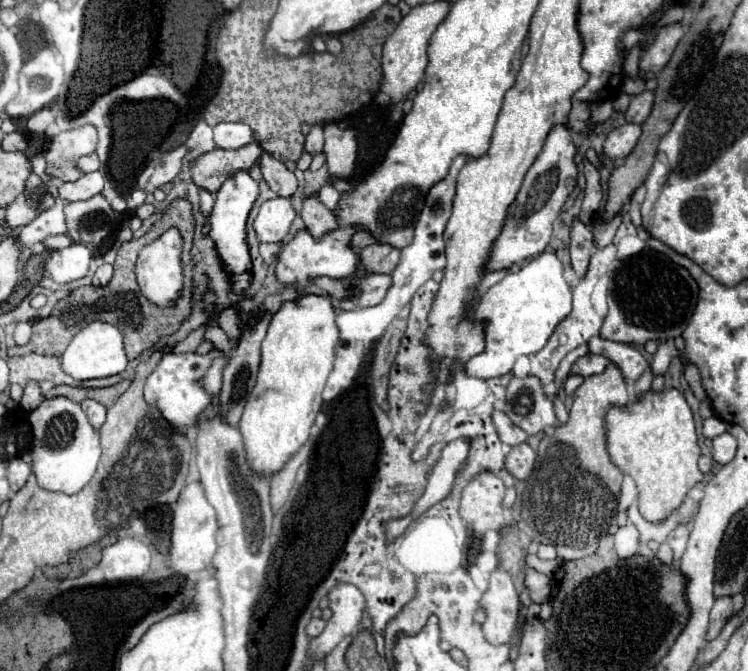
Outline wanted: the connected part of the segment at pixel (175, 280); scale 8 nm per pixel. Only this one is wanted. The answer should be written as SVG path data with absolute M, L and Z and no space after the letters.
M176 227L168 229L162 233L158 239L152 243L144 245L142 251L138 253L134 271L136 271L136 283L142 291L142 295L150 301L156 303L158 307L172 307L176 299L180 297L180 291L184 289L184 275L182 275L182 247L184 239Z

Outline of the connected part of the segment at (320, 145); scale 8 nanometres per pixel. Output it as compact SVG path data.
M314 125L312 131L306 135L304 149L310 155L318 155L318 153L324 151L324 135L322 135L322 127L320 125Z

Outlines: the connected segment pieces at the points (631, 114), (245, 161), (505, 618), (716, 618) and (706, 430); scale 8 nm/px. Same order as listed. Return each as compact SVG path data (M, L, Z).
M644 91L636 97L632 97L630 107L626 111L626 121L628 123L644 123L644 119L650 115L652 111L652 103L654 103L654 93L652 91Z
M248 143L236 151L226 149L212 149L204 155L200 155L192 165L192 181L198 187L210 189L216 193L220 185L226 181L226 177L234 175L238 169L250 169L262 155L262 149L258 143Z
M494 569L490 575L490 585L480 599L480 607L486 613L482 623L484 637L492 645L508 643L518 619L518 593L512 585L510 575L504 569Z
M730 597L716 599L716 603L714 603L712 611L710 611L710 625L708 625L706 641L712 641L714 637L718 637L718 633L722 631L722 627L726 625L730 615L732 615L732 599Z
M708 417L706 421L704 421L704 427L702 427L702 433L704 433L704 437L706 439L714 439L716 435L720 435L720 433L724 433L726 431L726 423L722 421L722 419L718 419L718 417Z

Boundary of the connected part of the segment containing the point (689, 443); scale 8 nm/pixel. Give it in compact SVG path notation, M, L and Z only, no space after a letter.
M648 389L624 407L612 405L604 421L608 455L624 475L634 479L640 513L648 521L666 519L704 477L698 469L700 447L694 419L684 395L678 389L664 389L660 393Z

